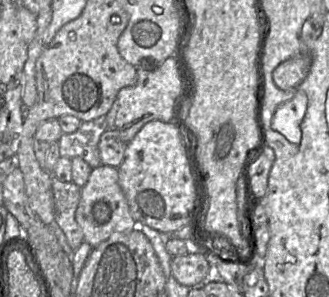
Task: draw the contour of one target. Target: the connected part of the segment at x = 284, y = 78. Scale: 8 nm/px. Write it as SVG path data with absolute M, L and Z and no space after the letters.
M298 53L278 65L273 73L275 85L281 90L298 88L306 79L312 64L309 53Z

